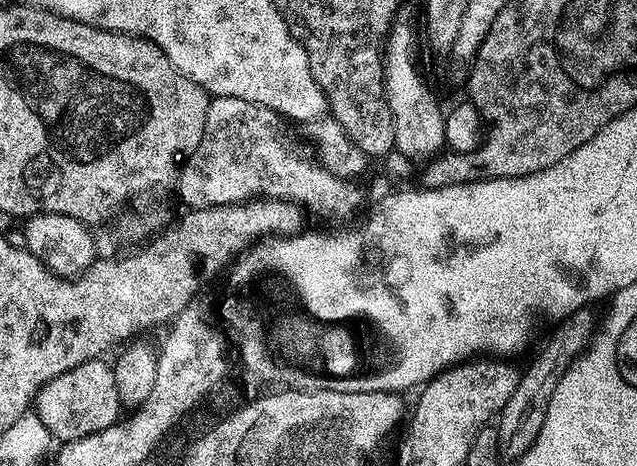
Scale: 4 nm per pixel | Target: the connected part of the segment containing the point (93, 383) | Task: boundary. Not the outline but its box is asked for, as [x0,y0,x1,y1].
[35,358,123,442]

